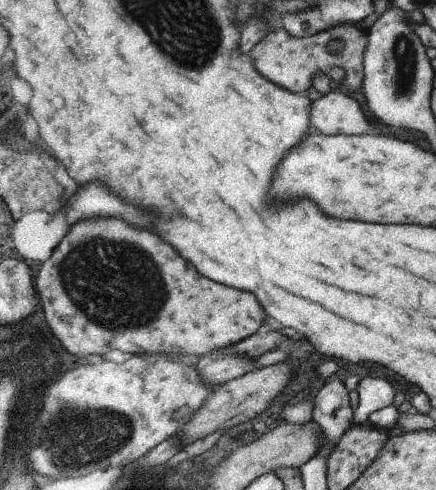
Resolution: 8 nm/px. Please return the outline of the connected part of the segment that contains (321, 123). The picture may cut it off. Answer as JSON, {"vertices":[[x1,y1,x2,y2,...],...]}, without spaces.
{"vertices":[[334,90,321,96,319,100,313,101,312,122,317,132,325,135,338,135,371,132,371,122,376,122,376,120,372,119,355,99,341,91]]}

